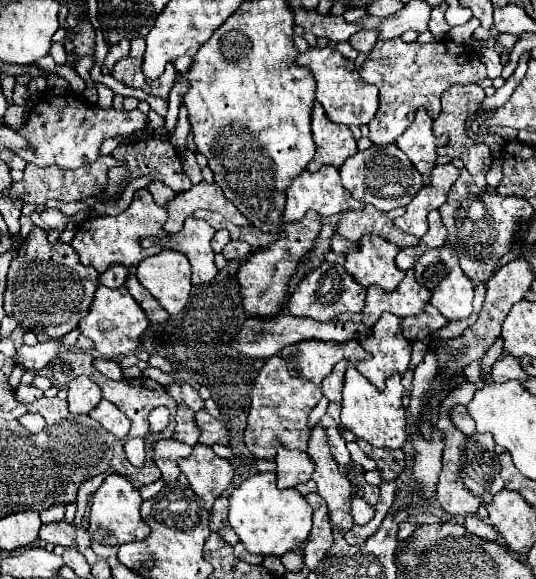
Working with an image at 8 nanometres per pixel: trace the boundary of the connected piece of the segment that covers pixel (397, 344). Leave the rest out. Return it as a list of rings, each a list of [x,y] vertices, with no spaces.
[[[382,315],[372,329],[370,339],[362,339],[362,347],[372,355],[368,361],[358,361],[356,369],[378,391],[384,389],[384,381],[394,373],[404,373],[410,363],[410,341],[402,337],[400,321],[396,315]]]

